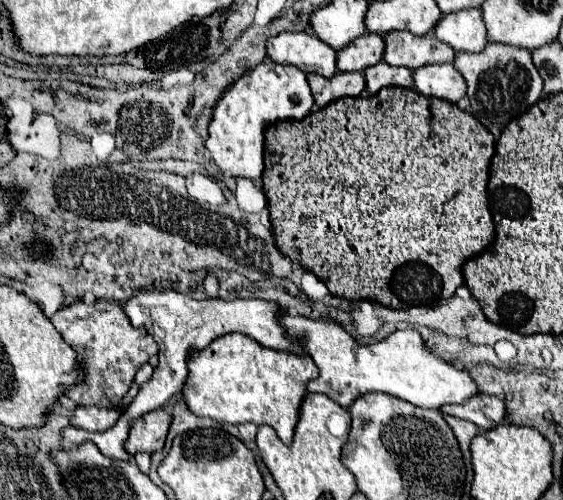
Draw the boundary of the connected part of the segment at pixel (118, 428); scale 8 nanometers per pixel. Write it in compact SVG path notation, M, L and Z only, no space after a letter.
M162 290L162 292L140 292L132 298L128 298L122 304L122 310L134 328L146 328L146 332L158 342L160 364L154 370L152 380L148 380L140 388L138 396L132 400L128 410L120 416L120 420L110 430L106 430L102 434L90 434L86 430L78 430L72 426L64 428L62 440L64 440L66 448L90 440L102 450L104 456L114 458L114 460L128 460L130 454L124 450L124 440L128 438L130 422L146 412L162 408L172 396L180 394L182 384L188 376L186 356L188 356L190 348L206 348L212 340L226 336L230 332L246 334L246 336L254 338L256 342L260 342L262 346L272 348L272 350L290 350L294 354L304 354L304 350L298 344L294 344L290 338L286 338L282 328L278 328L278 322L274 320L274 312L280 310L280 306L274 302L264 302L264 300L254 300L254 298L252 300L230 300L230 302L212 300L212 298L210 300L194 300L194 298L180 294L176 290Z

